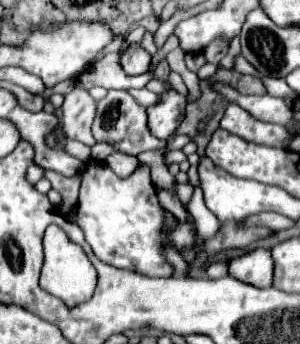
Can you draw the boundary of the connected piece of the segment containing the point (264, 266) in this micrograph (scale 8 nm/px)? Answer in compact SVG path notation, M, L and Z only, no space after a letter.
M258 247L230 261L230 275L254 287L272 287L274 263L270 249Z

